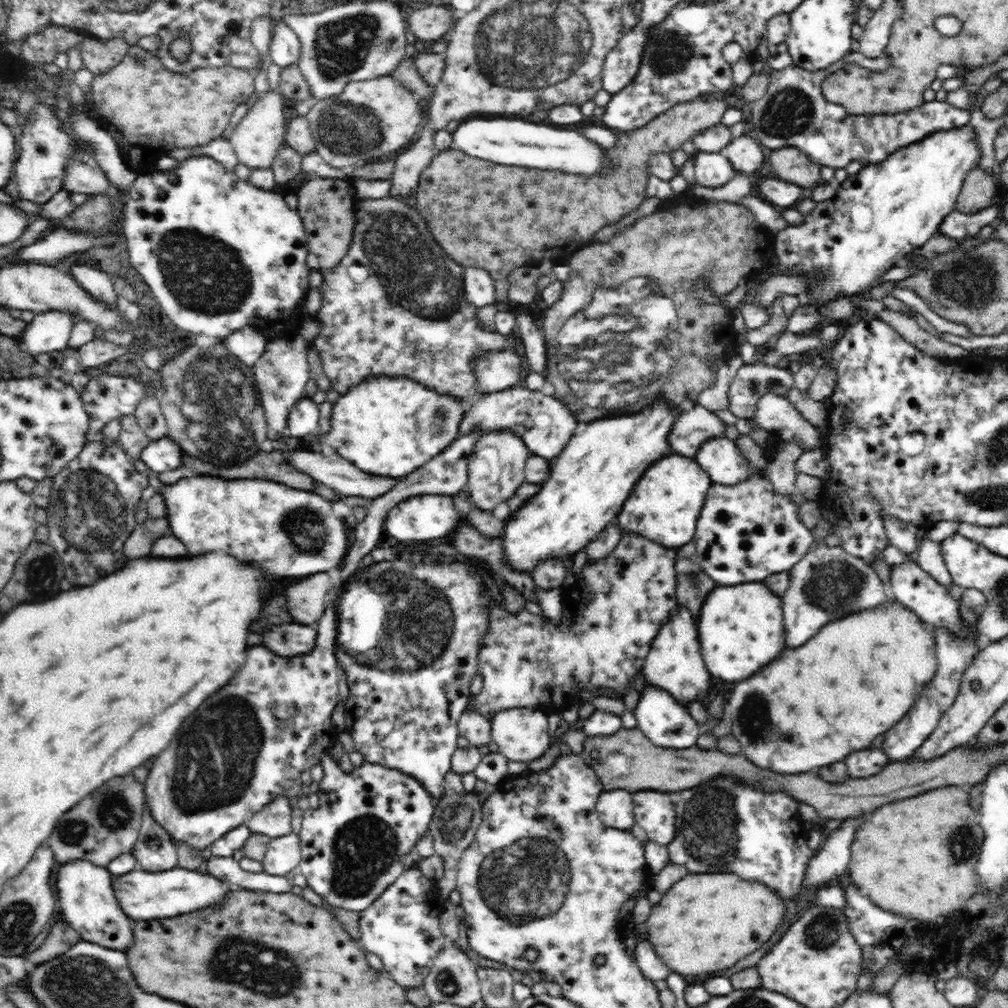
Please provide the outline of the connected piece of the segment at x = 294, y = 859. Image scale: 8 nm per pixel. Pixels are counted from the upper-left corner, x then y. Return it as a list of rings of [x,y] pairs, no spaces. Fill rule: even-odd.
[[[288,834],[273,838],[267,843],[267,850],[260,860],[263,871],[272,876],[284,877],[295,871],[301,860],[299,834]]]

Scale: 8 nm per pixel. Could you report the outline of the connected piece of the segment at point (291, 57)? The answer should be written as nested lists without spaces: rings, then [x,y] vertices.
[[[273,17],[269,46],[272,62],[280,67],[296,65],[298,54],[300,54],[298,35],[280,18]]]

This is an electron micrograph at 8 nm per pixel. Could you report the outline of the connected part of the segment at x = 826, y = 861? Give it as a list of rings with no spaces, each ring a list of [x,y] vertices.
[[[862,818],[846,819],[842,821],[842,828],[832,832],[826,840],[824,848],[807,863],[804,875],[804,888],[818,888],[828,884],[830,880],[838,878],[847,872],[850,864],[850,846],[854,842],[856,828],[862,824]]]

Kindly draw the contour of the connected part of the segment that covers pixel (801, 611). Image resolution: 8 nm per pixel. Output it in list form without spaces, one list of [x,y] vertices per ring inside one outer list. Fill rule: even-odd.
[[[820,541],[813,544],[806,558],[789,570],[789,575],[788,592],[782,598],[788,648],[802,646],[832,620],[844,618],[862,608],[874,608],[887,600],[882,582],[874,569],[866,561],[853,558],[840,545],[829,548]]]

